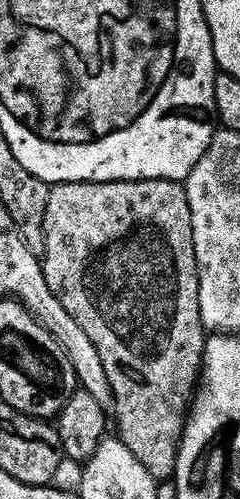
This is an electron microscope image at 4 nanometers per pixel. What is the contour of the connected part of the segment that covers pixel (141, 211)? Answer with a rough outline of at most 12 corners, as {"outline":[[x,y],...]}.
{"outline":[[179,180],[51,185],[42,263],[167,481],[206,329]]}

